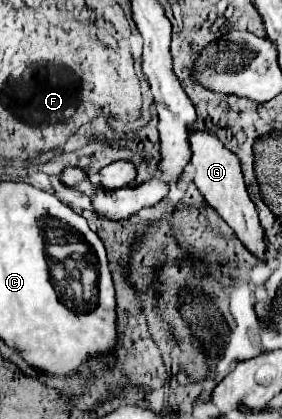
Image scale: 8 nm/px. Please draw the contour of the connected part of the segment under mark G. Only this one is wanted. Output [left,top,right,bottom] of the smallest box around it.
[191,127,265,261]

